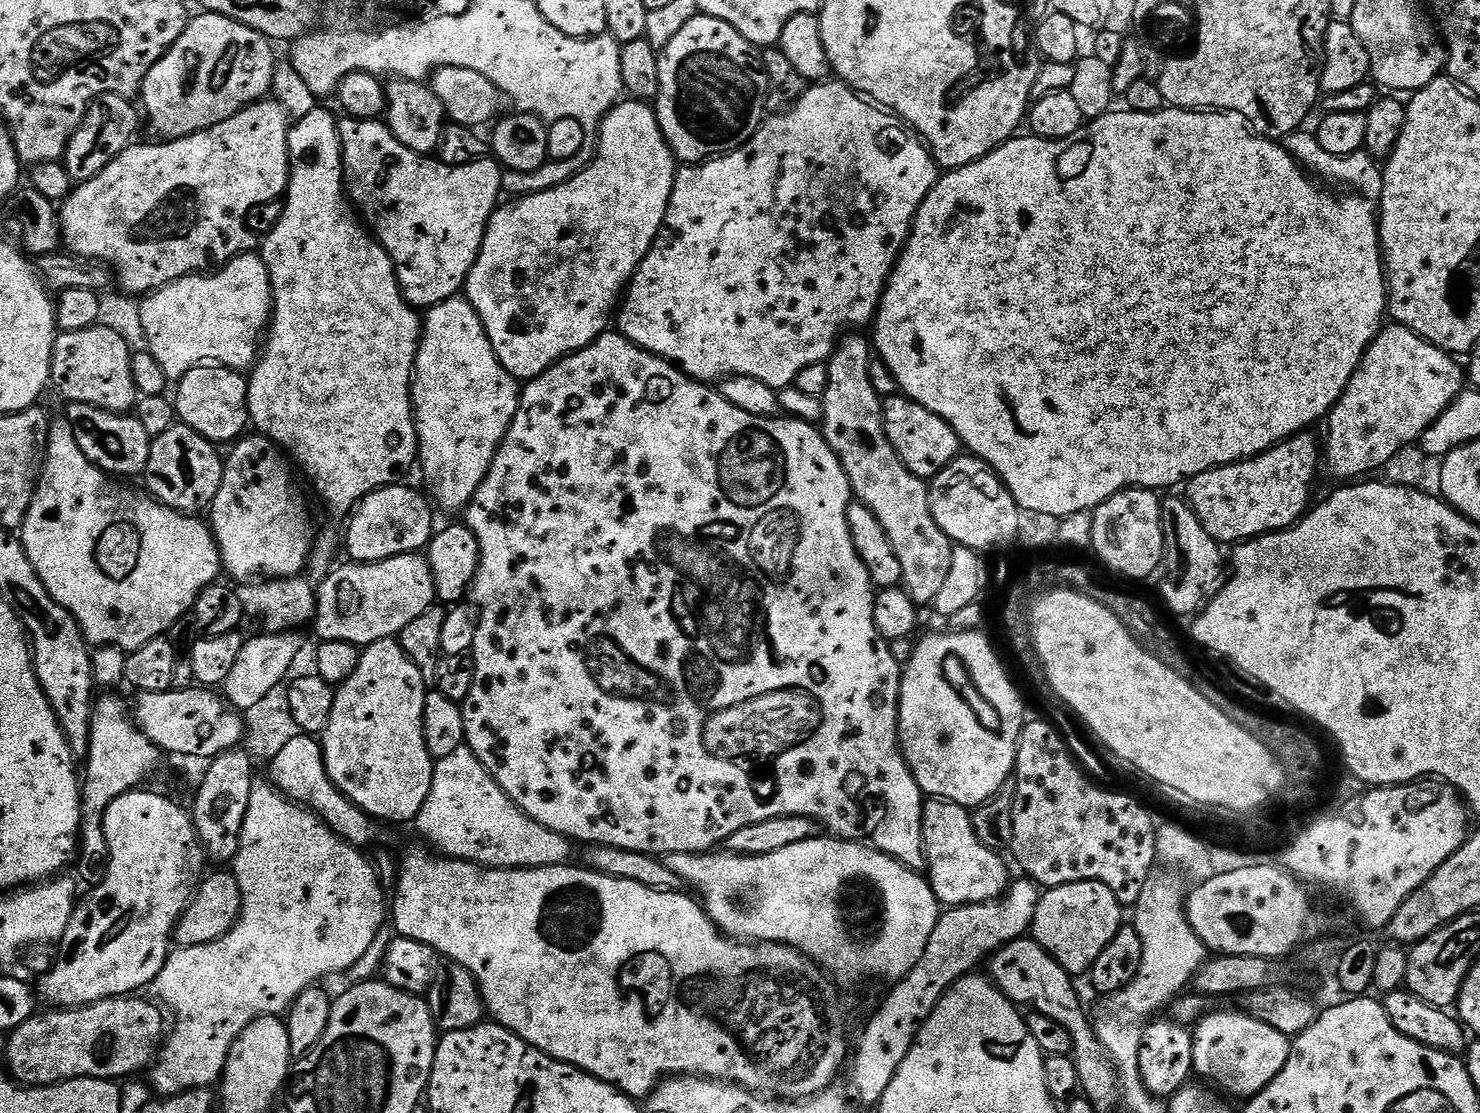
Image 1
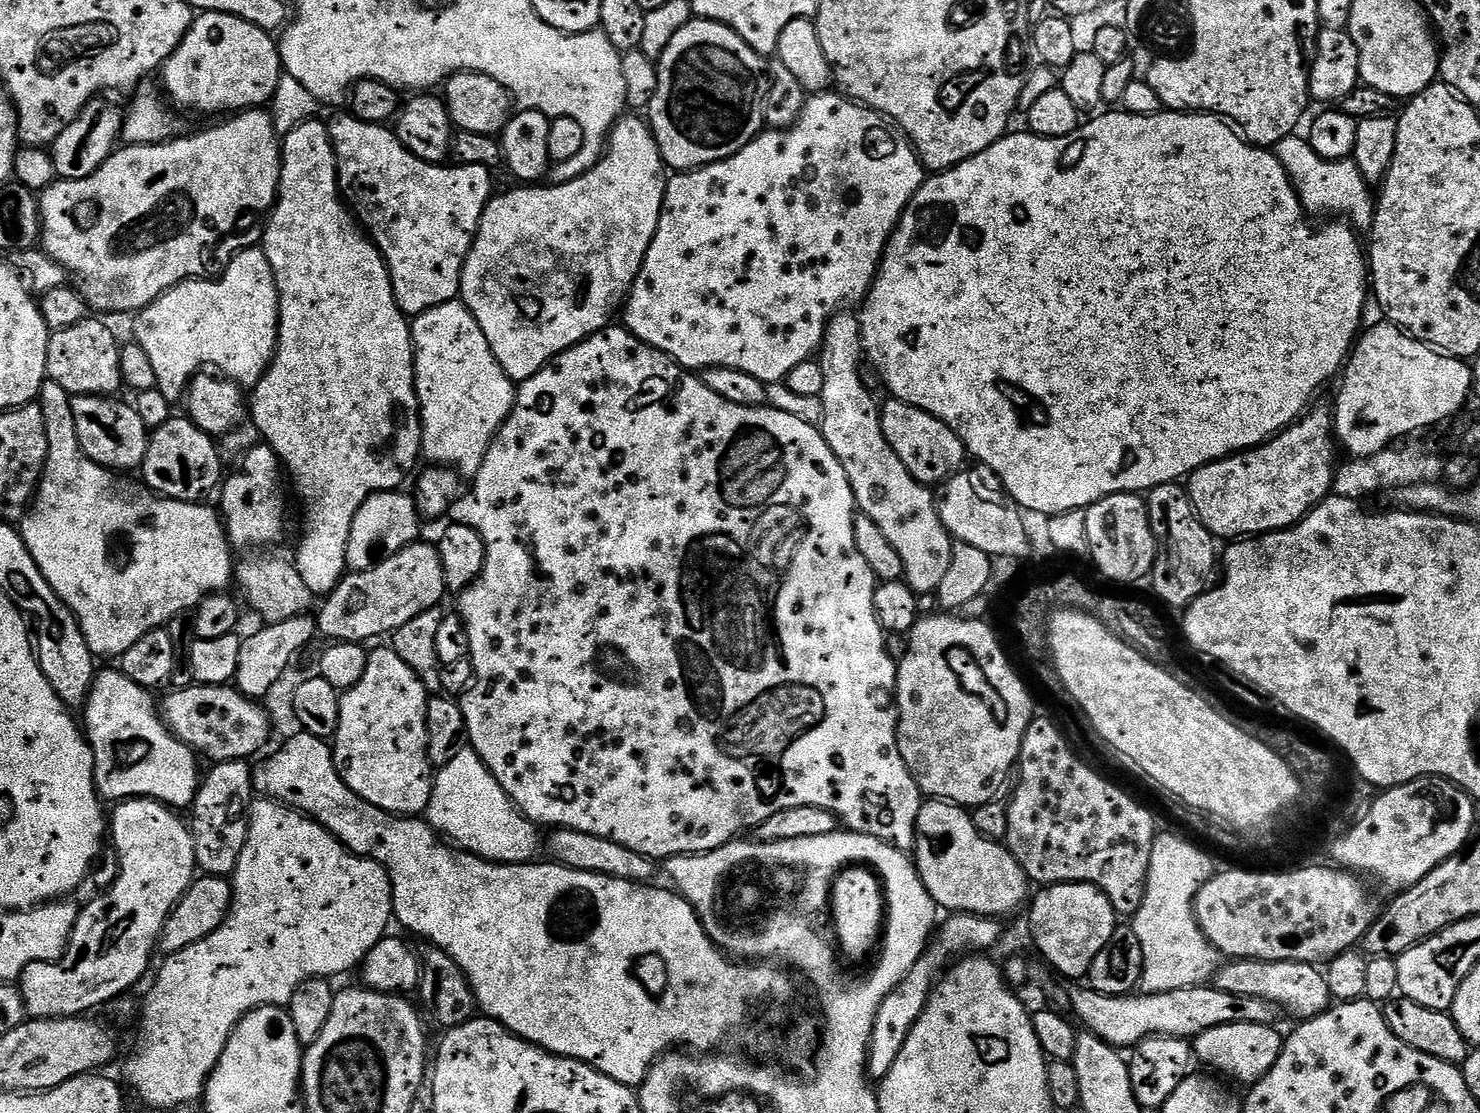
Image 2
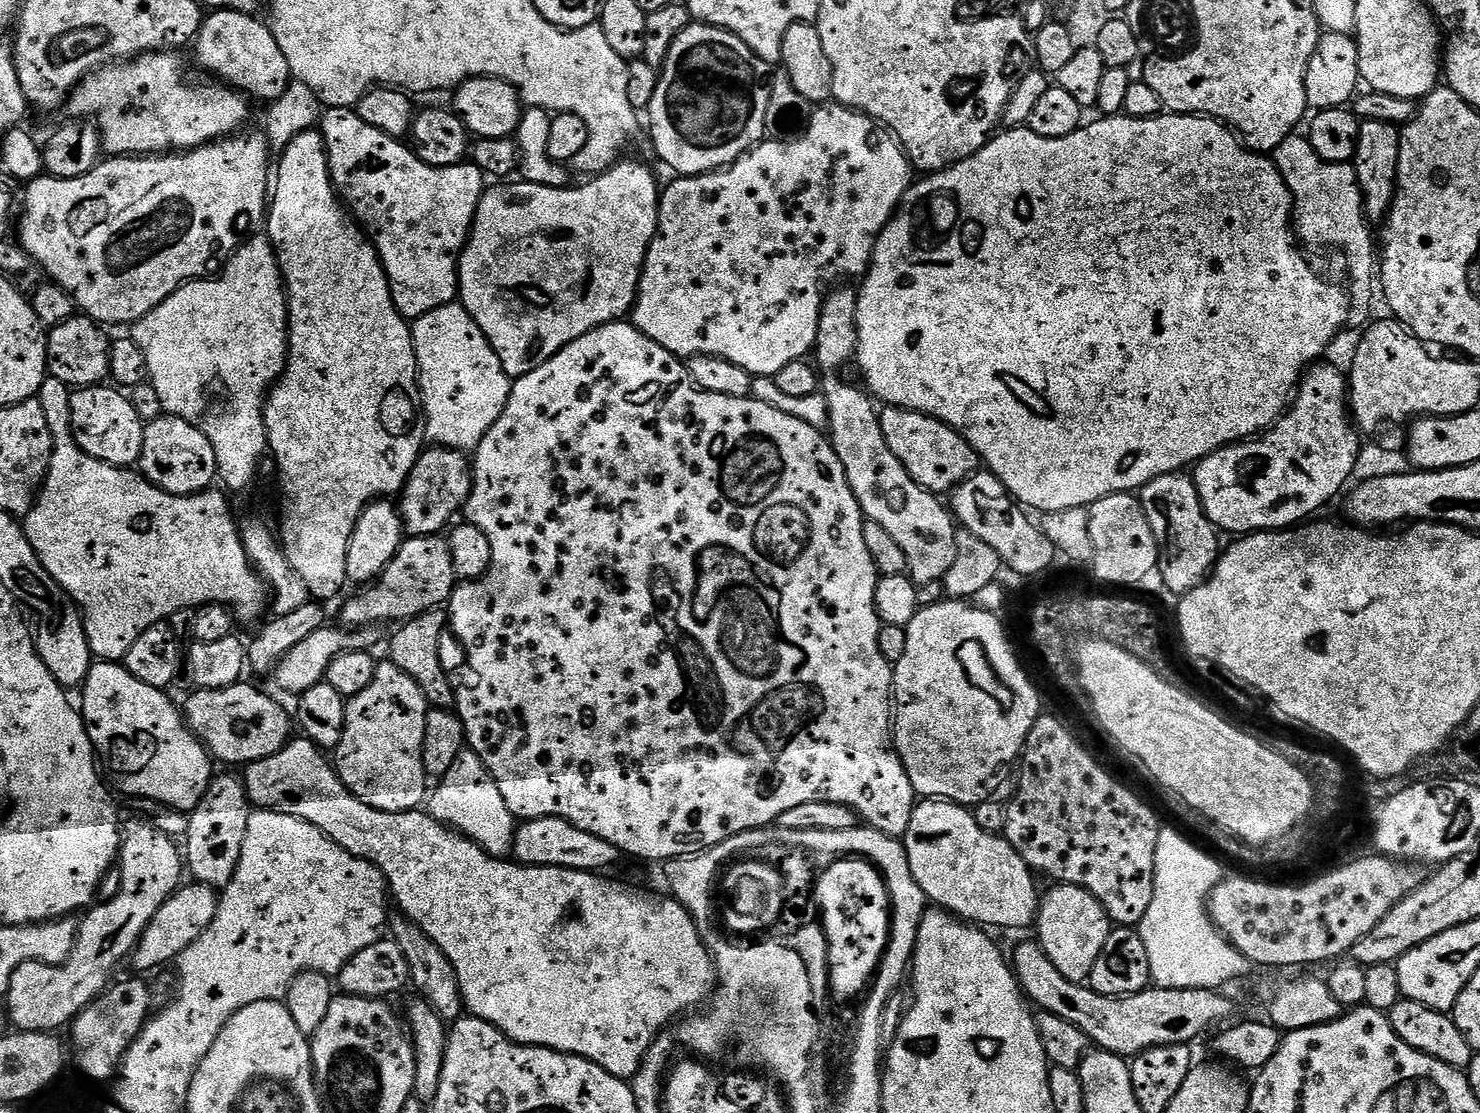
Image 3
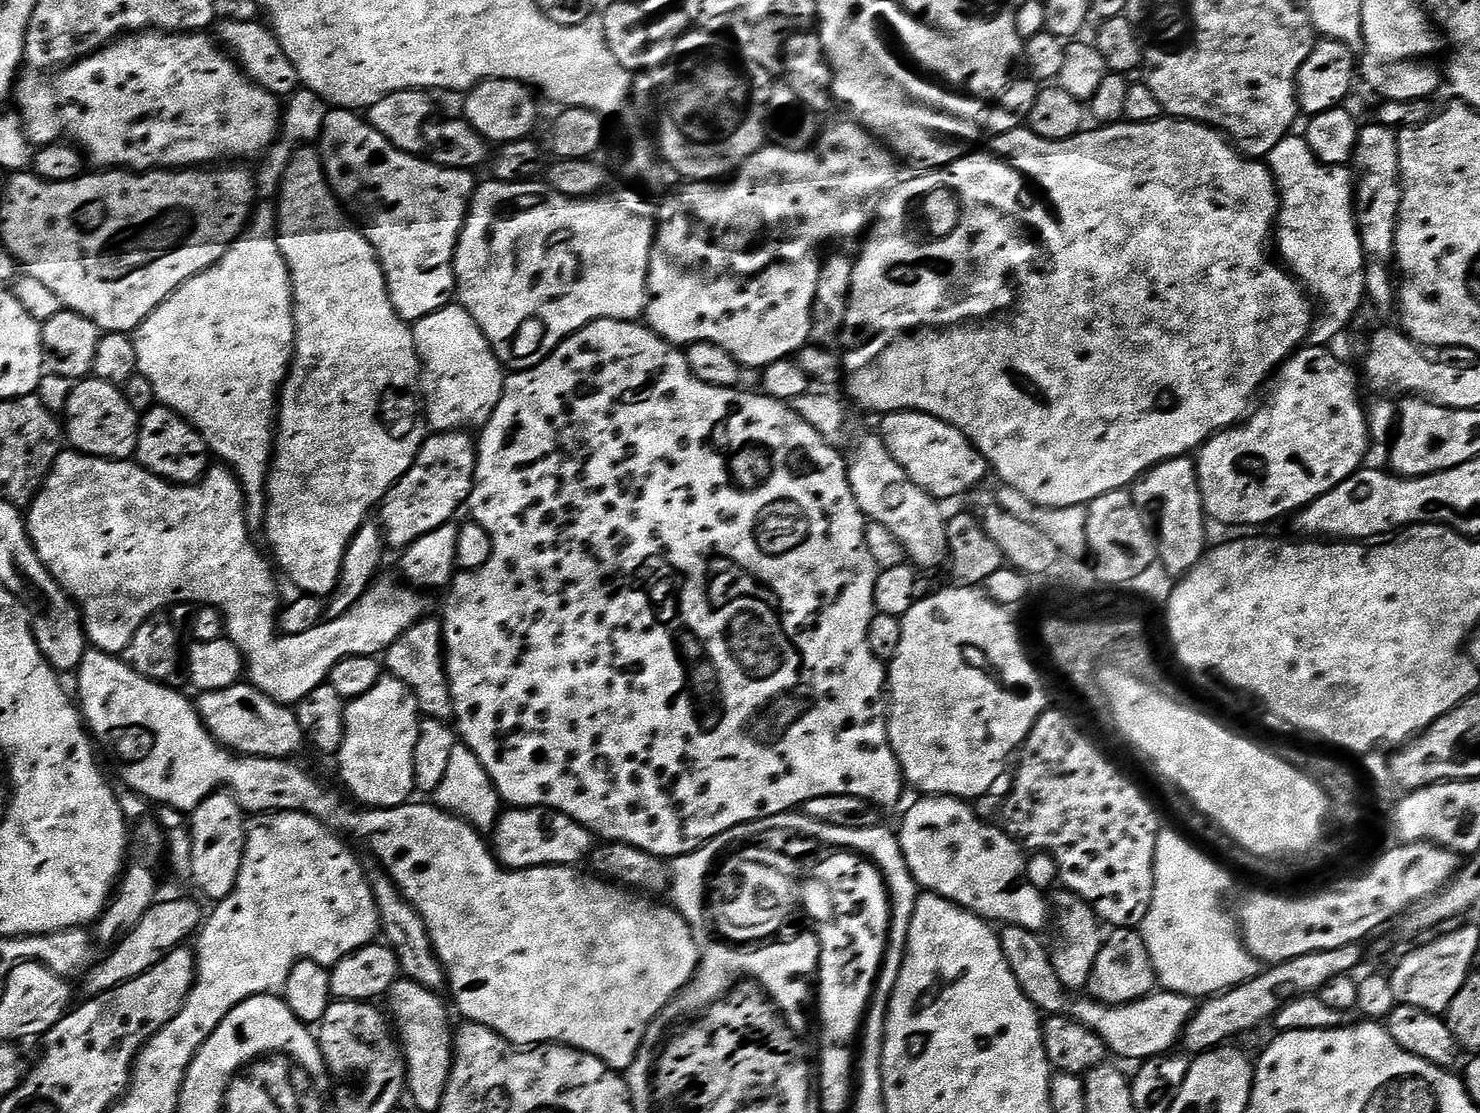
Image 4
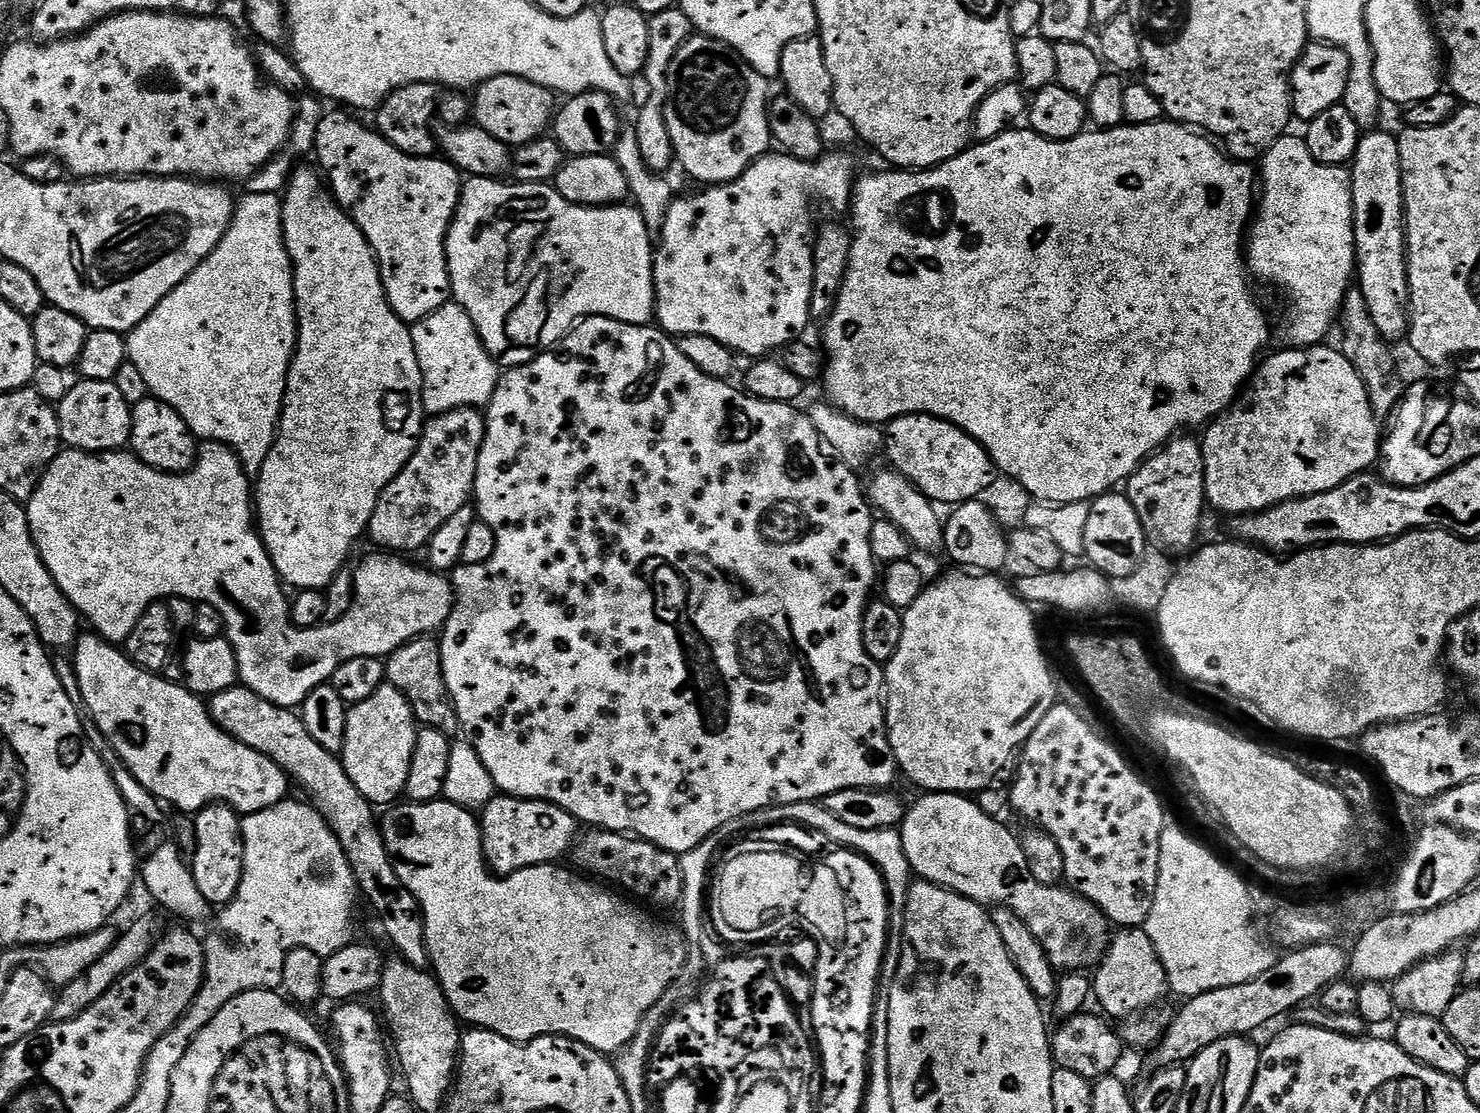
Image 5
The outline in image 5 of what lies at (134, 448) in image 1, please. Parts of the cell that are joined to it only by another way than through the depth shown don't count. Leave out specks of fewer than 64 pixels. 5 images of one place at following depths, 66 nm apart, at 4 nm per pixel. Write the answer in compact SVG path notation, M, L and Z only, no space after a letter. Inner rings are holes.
M83 378L77 379L69 387L68 393L56 408L56 417L60 423L61 441L69 449L78 452L119 452L129 447L132 439L132 405L122 398L115 382L107 380L106 382L94 382Z

